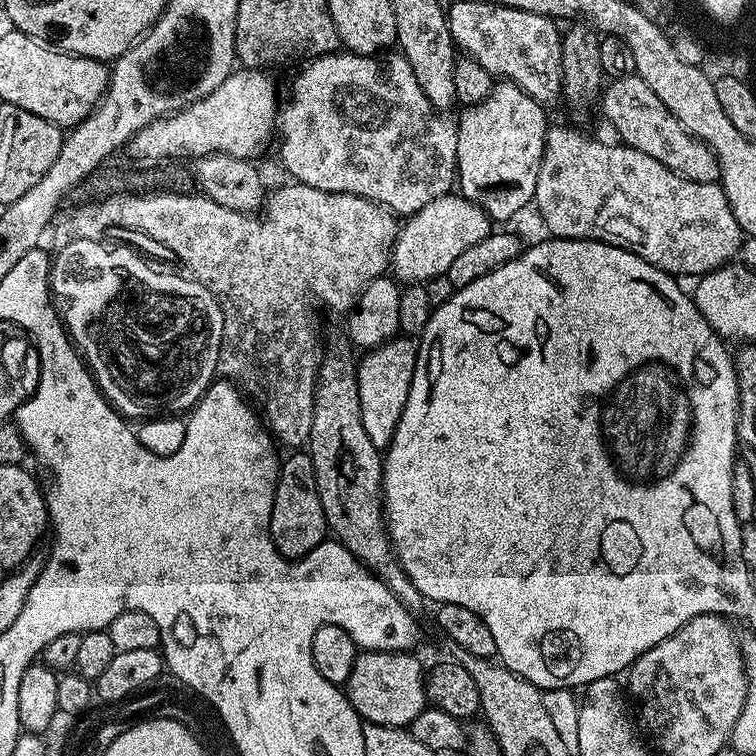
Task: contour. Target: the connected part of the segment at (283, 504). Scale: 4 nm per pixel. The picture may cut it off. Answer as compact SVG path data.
M296 450L292 456L284 456L280 461L280 473L276 479L276 489L274 490L274 502L270 510L270 534L277 550L289 560L299 560L301 556L310 554L315 548L321 547L325 543L324 536L329 535L326 514L322 510L322 502L318 498L318 486L314 478L314 462L307 451Z

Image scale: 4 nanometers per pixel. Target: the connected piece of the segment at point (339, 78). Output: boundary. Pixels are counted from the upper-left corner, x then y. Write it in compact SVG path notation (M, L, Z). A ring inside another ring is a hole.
M341 50L332 52L328 56L318 56L315 60L309 60L304 68L292 80L288 88L288 97L281 99L276 113L275 131L280 136L280 164L289 172L291 179L297 184L314 186L323 192L345 192L361 196L367 200L373 200L387 208L389 212L400 218L407 218L422 210L426 202L434 202L434 198L442 198L453 191L456 178L456 151L458 150L458 134L456 133L456 120L448 117L443 111L438 110L426 98L422 86L418 86L418 80L414 78L414 70L410 70L410 62L399 54L393 54L383 64L376 56L360 56L356 52Z

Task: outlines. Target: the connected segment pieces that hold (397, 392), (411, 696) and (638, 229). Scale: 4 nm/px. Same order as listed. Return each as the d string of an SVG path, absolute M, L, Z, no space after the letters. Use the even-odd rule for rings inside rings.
M393 338L374 348L367 349L356 365L358 378L358 406L362 414L362 426L370 442L378 449L387 449L394 438L398 418L406 406L410 394L410 382L414 378L417 345L408 338Z
M361 651L350 670L346 685L346 700L361 721L378 726L407 729L422 714L428 704L424 693L426 668L412 652Z
M549 127L544 142L542 162L538 170L538 186L536 187L536 198L534 201L534 208L540 211L541 222L552 231L549 233L553 237L562 240L597 240L598 242L606 242L610 246L624 248L628 252L633 252L635 256L641 256L643 260L650 262L656 268L661 268L663 272L677 278L685 278L684 276L699 278L706 275L707 272L713 272L716 268L722 268L729 263L735 257L732 255L739 250L740 240L743 241L745 239L745 234L738 226L738 218L734 218L734 210L730 210L730 202L719 183L690 182L686 178L674 174L674 170L662 166L662 162L650 158L650 154L642 154L642 150L634 150L623 142L615 143L603 144L600 140L591 140L590 137L583 136L582 133L575 132L572 128Z

